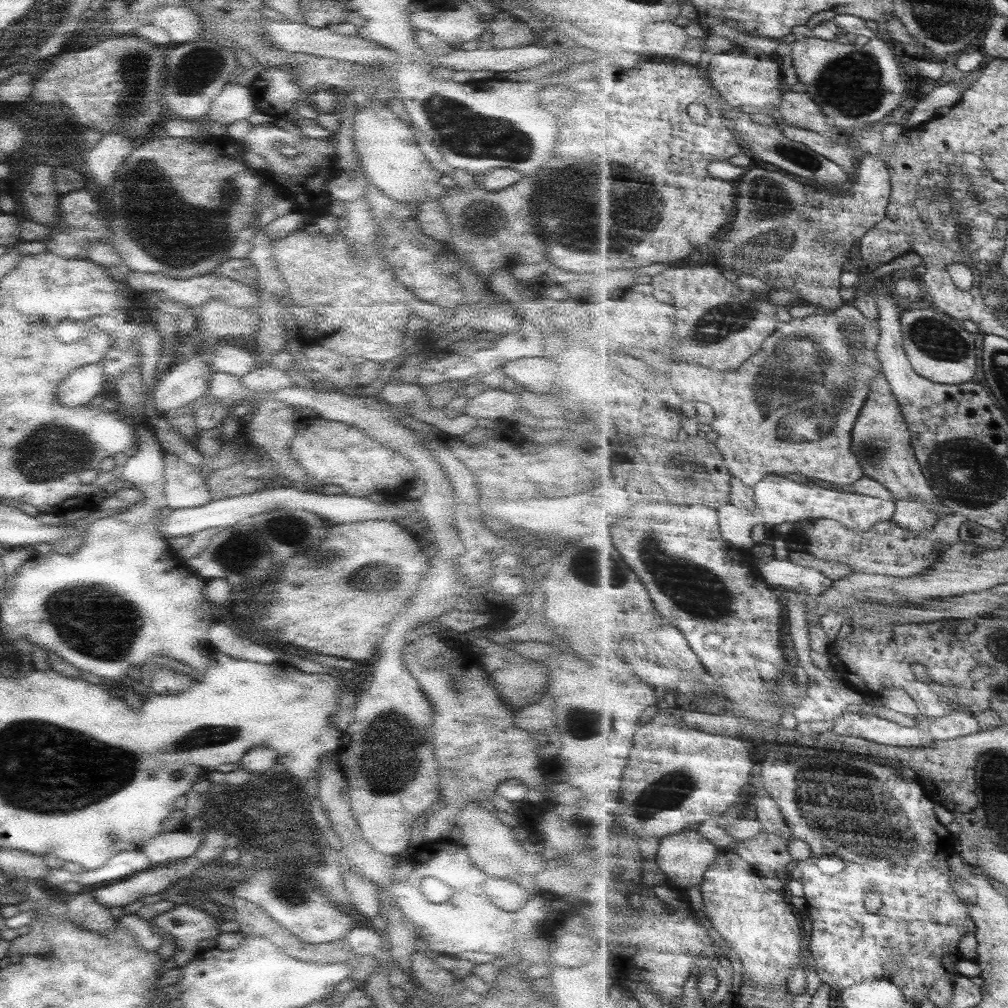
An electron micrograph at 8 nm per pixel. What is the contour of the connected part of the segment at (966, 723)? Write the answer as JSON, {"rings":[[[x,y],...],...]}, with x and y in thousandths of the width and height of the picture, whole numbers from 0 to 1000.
{"rings":[[[946,704],[933,712],[923,712],[913,708],[909,713],[912,722],[933,735],[946,734],[953,730],[974,726],[972,716],[966,712],[964,707],[956,705]]]}

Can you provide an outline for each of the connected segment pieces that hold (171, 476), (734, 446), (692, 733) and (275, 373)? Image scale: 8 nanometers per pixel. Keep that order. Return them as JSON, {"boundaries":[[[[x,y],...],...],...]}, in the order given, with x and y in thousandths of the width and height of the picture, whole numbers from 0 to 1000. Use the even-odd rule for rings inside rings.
{"boundaries":[[[[163,447],[162,452],[164,457],[164,493],[167,504],[170,504],[171,506],[188,505],[206,500],[210,497],[210,491],[204,478],[205,474],[200,471],[200,466],[198,464],[187,460],[187,458],[177,454],[175,450]]],[[[848,302],[833,305],[829,309],[820,312],[804,313],[796,316],[786,316],[781,320],[775,320],[772,327],[764,333],[758,340],[756,347],[748,352],[746,356],[741,357],[732,367],[724,369],[712,369],[706,365],[702,365],[696,361],[689,359],[663,359],[663,353],[659,351],[651,351],[647,347],[637,346],[637,351],[631,349],[631,355],[641,357],[636,359],[640,364],[653,365],[657,369],[661,369],[667,375],[667,381],[673,391],[679,395],[679,398],[700,399],[707,403],[710,409],[710,418],[705,423],[708,428],[713,431],[710,438],[716,450],[719,450],[719,456],[723,462],[727,472],[736,475],[741,481],[748,482],[758,476],[762,471],[780,470],[780,468],[788,468],[790,470],[798,470],[804,474],[813,474],[822,478],[823,483],[830,482],[832,486],[841,485],[847,478],[851,478],[853,474],[859,472],[858,462],[855,461],[855,456],[851,450],[847,449],[846,431],[855,407],[861,400],[863,391],[866,389],[866,381],[872,373],[876,371],[876,359],[871,349],[872,341],[874,340],[874,325],[872,320],[868,320],[860,314]]],[[[653,707],[635,722],[631,730],[631,742],[624,760],[621,761],[617,788],[619,788],[617,802],[613,804],[613,813],[631,827],[645,833],[658,833],[665,828],[686,823],[700,815],[700,813],[713,812],[734,793],[738,782],[744,778],[744,770],[751,764],[751,758],[744,749],[744,742],[739,732],[718,730],[717,728],[704,728],[682,718],[677,720],[676,714],[664,707]]],[[[269,361],[256,363],[241,373],[240,382],[246,383],[248,388],[260,387],[276,390],[280,386],[292,384],[292,377],[285,368],[280,368]]]]}

